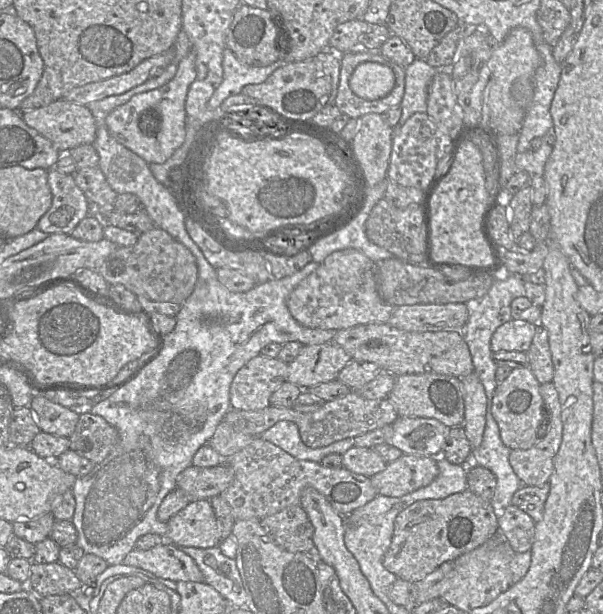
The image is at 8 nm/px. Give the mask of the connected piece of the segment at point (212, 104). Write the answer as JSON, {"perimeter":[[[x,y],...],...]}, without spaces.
{"perimeter":[[[226,47],[222,60],[223,80],[209,99],[209,108],[218,109],[226,98],[240,94],[245,85],[264,82],[277,68],[286,64],[285,59],[279,58],[267,66],[250,66],[240,62]]]}

